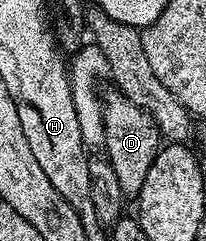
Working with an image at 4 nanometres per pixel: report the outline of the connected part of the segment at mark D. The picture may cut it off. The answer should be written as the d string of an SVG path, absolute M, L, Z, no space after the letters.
M117 90L102 97L103 102L103 142L105 157L121 184L124 197L138 197L141 186L145 184L145 174L149 174L149 166L153 166L153 158L157 158L161 147L159 127L153 118L141 106L137 106L120 94Z

